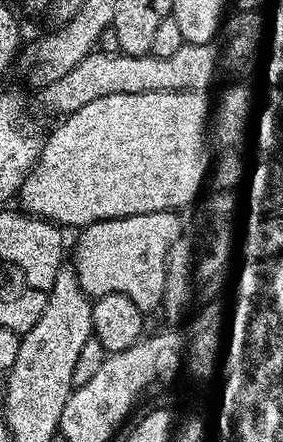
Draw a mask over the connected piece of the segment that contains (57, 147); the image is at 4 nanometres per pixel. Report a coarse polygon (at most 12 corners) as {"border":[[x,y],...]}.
{"border":[[112,93],[45,136],[21,210],[59,228],[241,184],[254,99]]}

